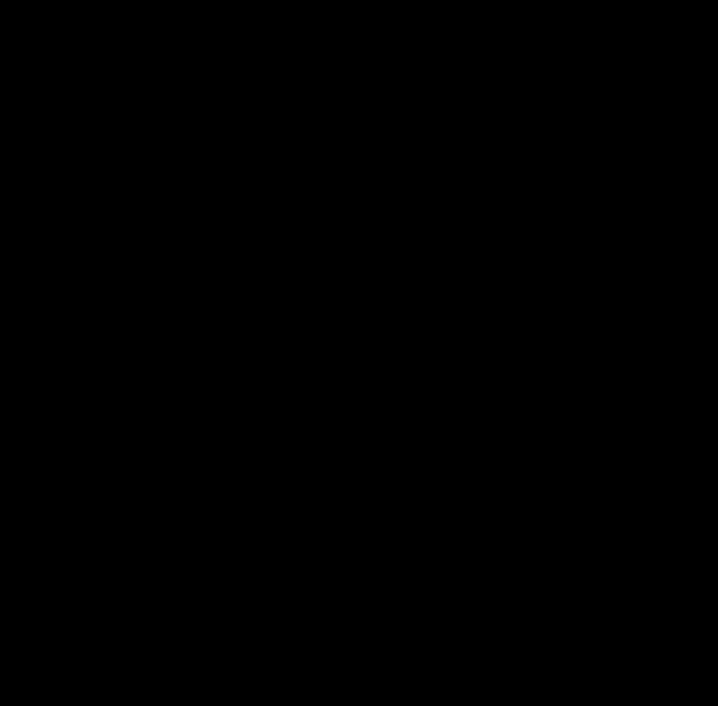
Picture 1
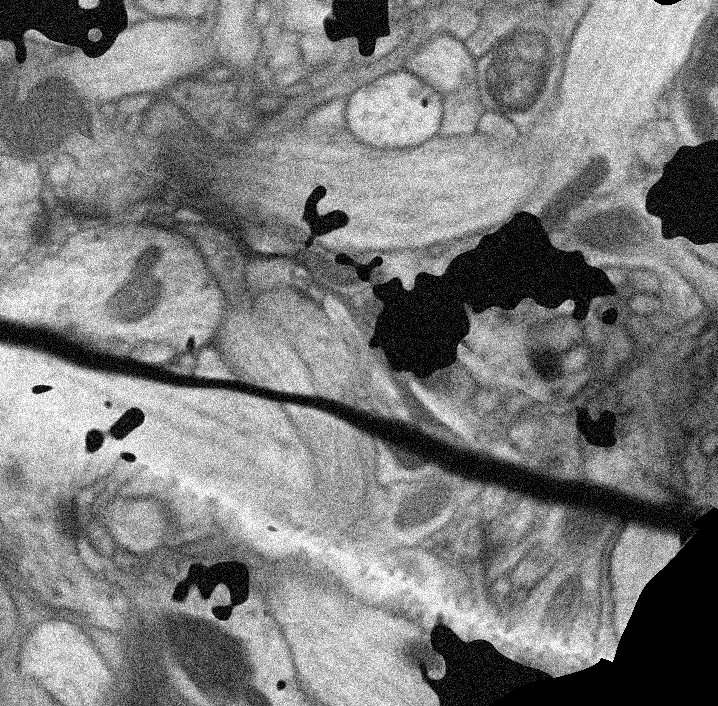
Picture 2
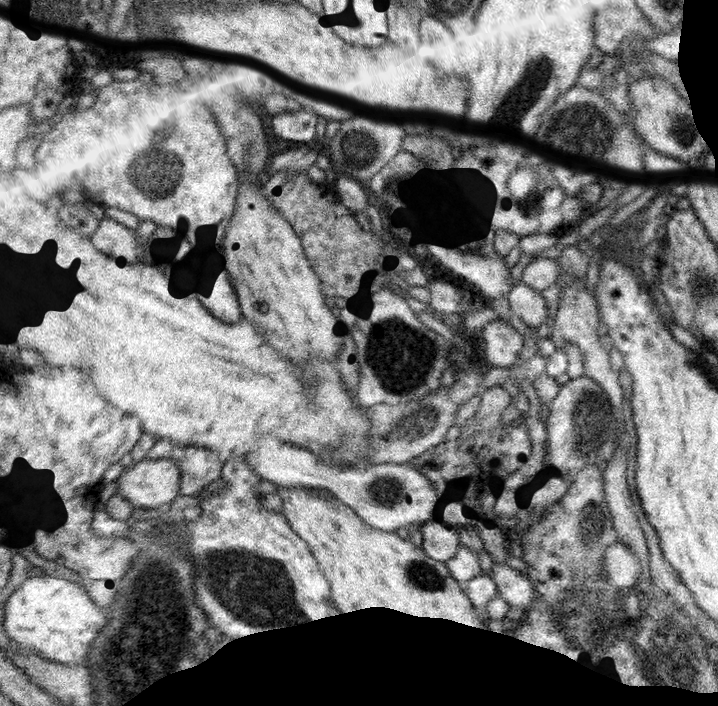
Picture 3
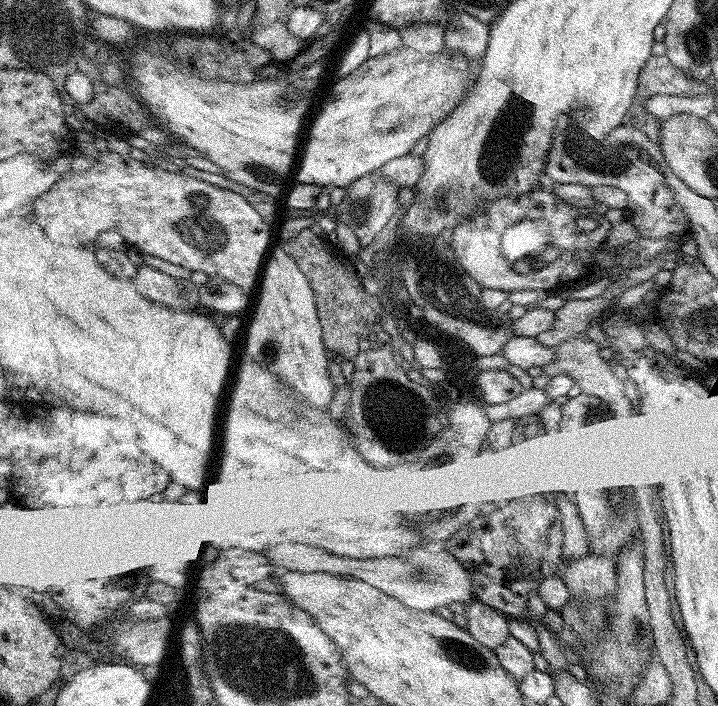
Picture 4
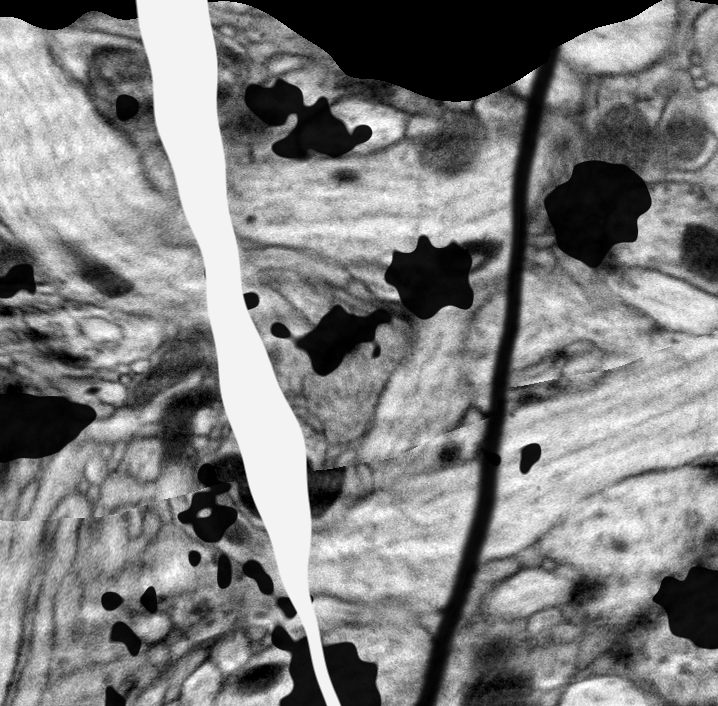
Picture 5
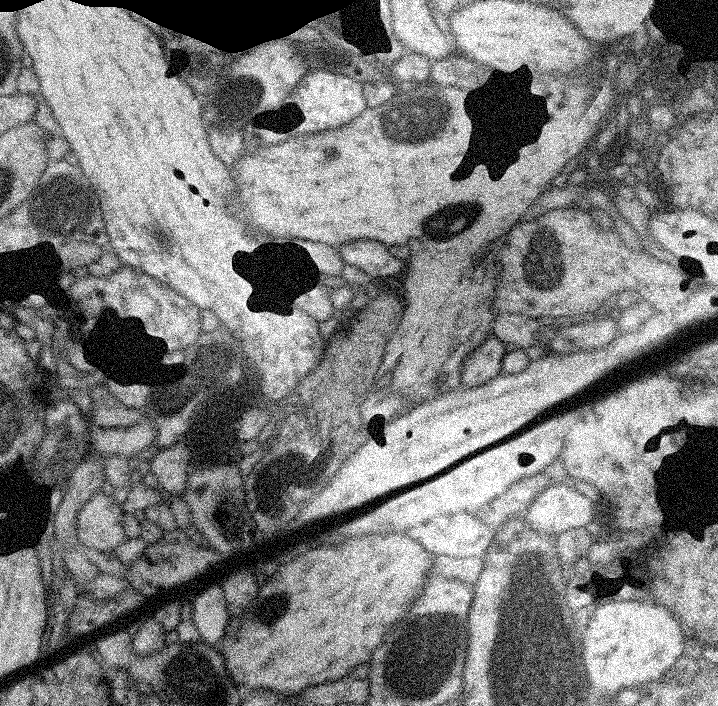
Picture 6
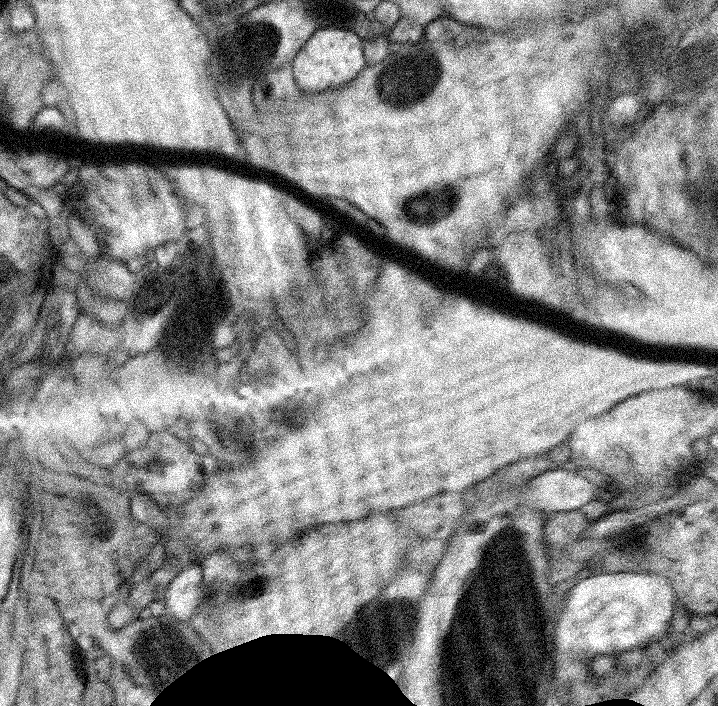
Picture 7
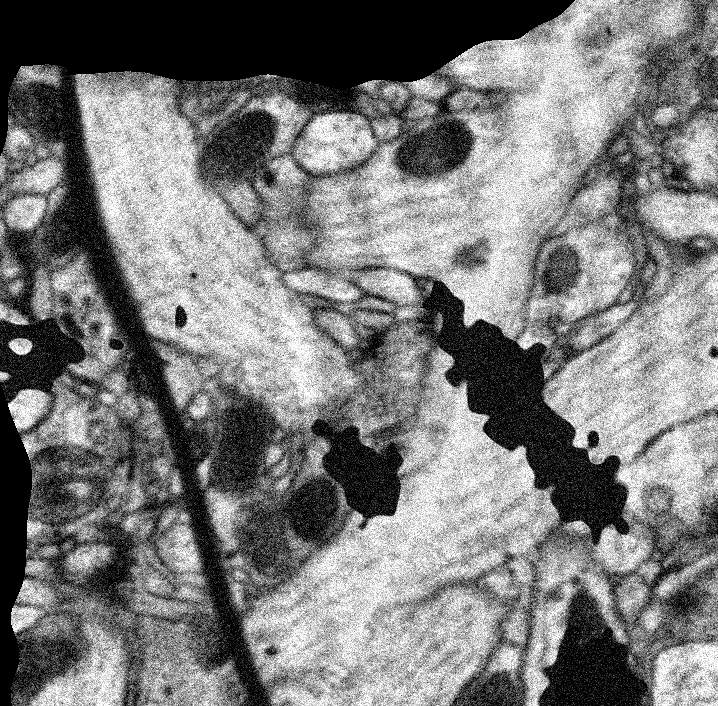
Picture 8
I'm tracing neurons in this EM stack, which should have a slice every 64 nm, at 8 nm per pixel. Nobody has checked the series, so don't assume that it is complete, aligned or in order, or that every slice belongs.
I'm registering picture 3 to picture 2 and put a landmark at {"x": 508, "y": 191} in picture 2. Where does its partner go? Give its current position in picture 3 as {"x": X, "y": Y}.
{"x": 450, "y": 104}

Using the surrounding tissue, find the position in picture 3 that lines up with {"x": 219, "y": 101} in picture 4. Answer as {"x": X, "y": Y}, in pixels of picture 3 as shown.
{"x": 226, "y": 16}

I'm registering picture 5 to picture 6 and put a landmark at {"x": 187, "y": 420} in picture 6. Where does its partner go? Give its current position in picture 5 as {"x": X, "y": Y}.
{"x": 154, "y": 414}

